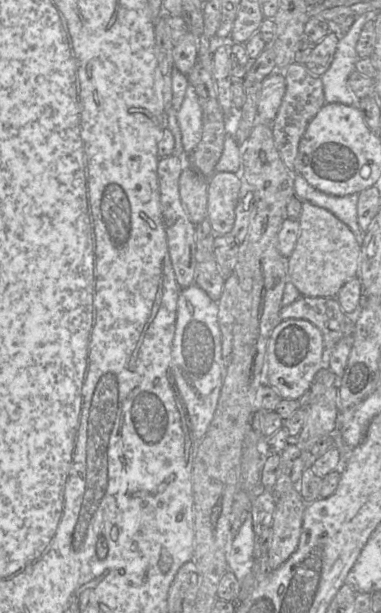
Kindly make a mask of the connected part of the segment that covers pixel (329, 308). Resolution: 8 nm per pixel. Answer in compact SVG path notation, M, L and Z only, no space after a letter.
M300 296L287 306L282 306L278 322L286 319L305 319L314 324L322 333L324 345L324 367L335 345L355 331L354 318L346 314L336 297Z

